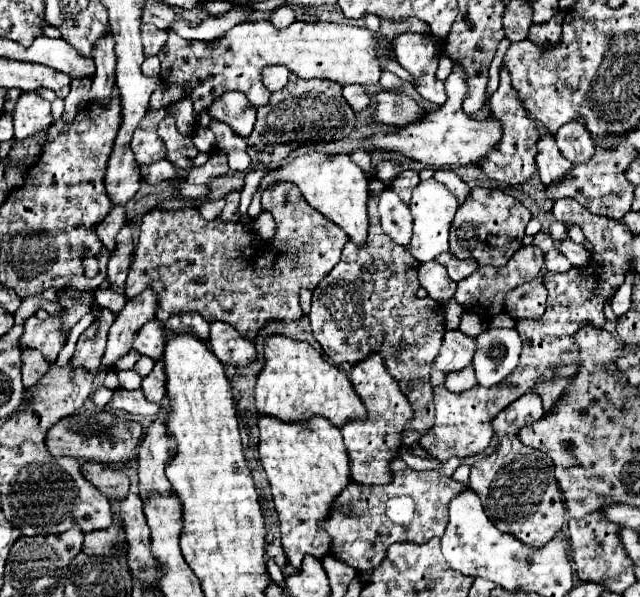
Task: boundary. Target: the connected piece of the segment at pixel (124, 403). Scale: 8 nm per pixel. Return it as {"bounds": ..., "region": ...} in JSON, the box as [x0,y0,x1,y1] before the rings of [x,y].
{"bounds":[107,388,161,416],"region":[[[117,388],[117,390],[113,392],[113,398],[109,400],[107,408],[125,410],[125,412],[137,414],[137,416],[155,416],[155,414],[161,410],[161,404],[147,402],[141,390],[125,390],[125,388]]]}

